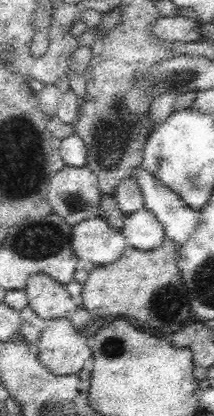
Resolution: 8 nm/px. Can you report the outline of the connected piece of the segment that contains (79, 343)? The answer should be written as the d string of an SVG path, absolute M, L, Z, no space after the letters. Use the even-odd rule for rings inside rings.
M65 317L50 320L50 325L41 331L35 343L39 361L45 365L48 371L57 376L79 375L80 370L92 359L90 341L81 336L71 321Z

